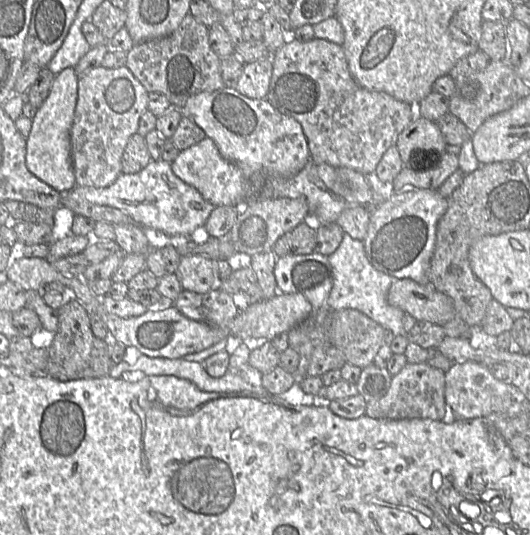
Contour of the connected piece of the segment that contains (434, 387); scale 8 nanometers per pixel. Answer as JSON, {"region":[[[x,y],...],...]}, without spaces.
{"region":[[[407,363],[392,377],[387,393],[377,401],[369,401],[365,415],[377,419],[432,419],[442,421],[446,415],[445,372],[427,363]]]}

